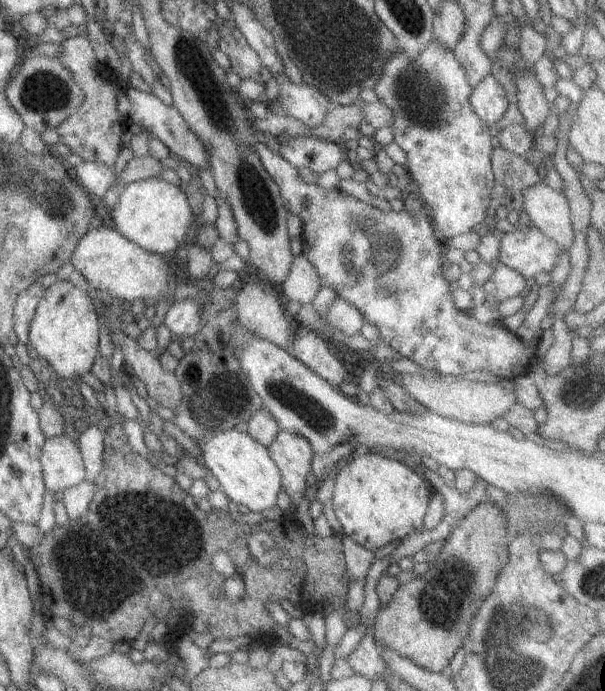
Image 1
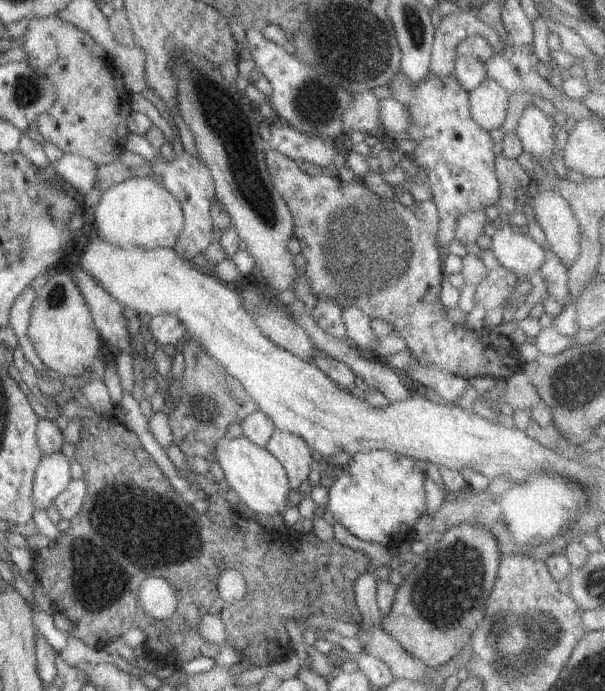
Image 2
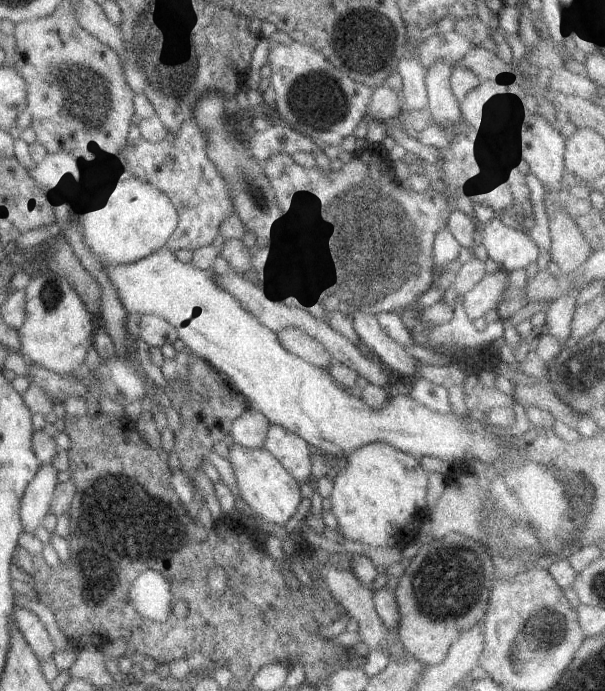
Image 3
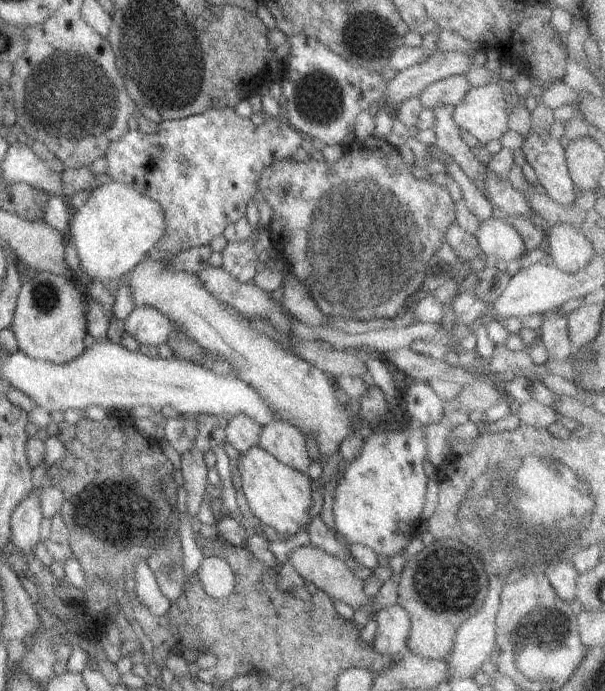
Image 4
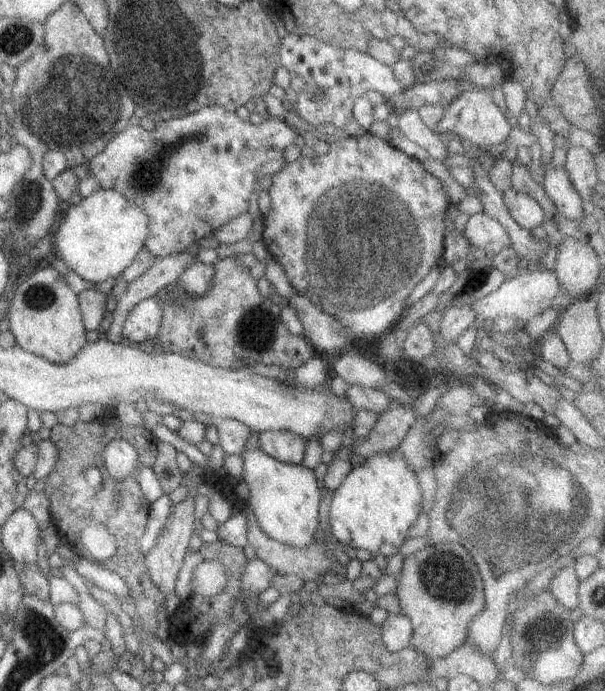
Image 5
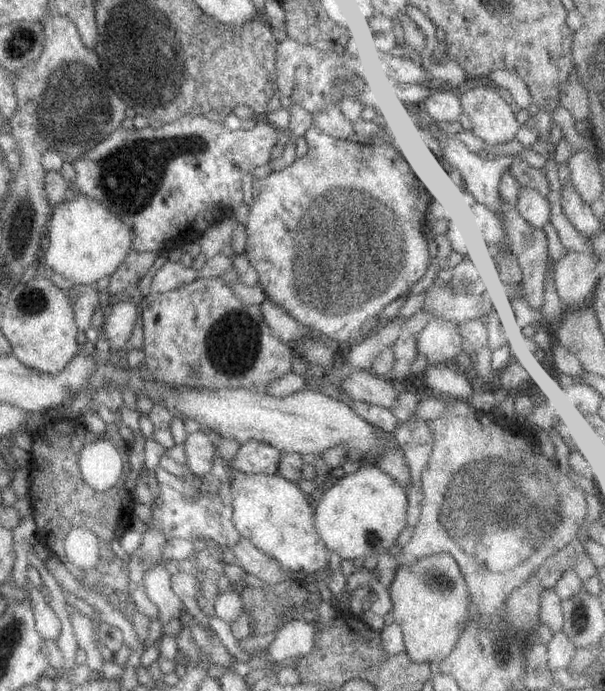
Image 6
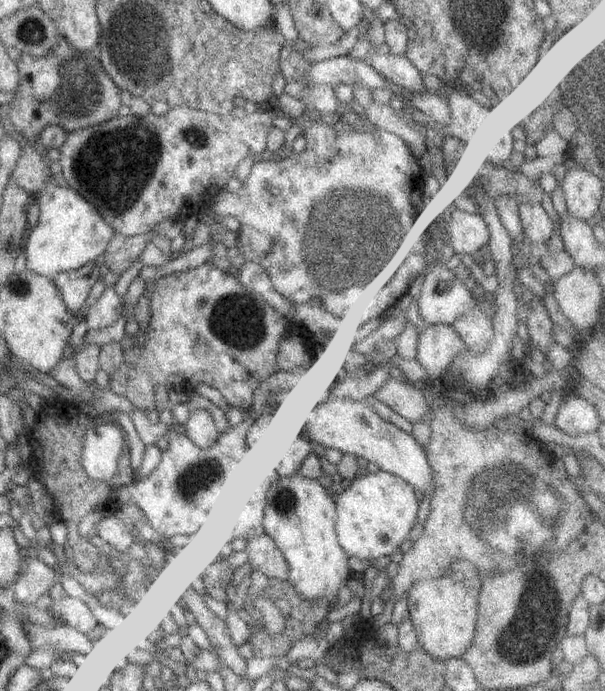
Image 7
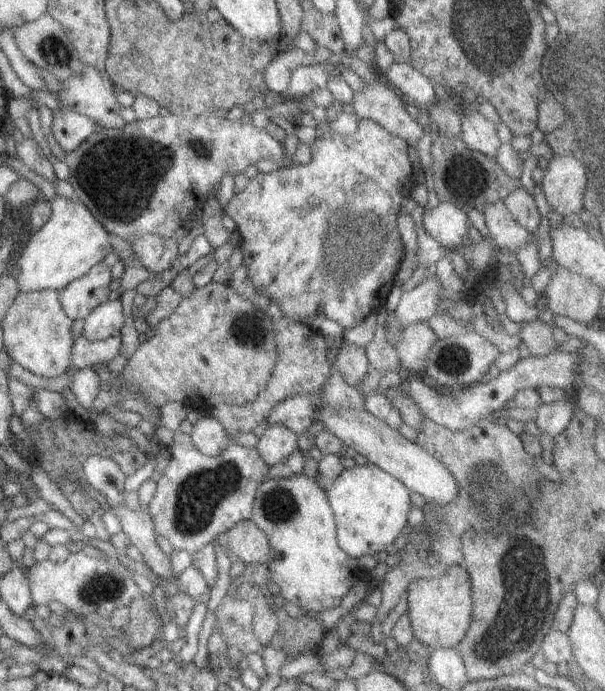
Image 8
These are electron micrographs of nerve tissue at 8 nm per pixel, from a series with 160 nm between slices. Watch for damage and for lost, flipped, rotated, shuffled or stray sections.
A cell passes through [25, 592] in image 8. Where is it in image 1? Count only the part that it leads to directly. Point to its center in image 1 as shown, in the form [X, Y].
[61, 463]

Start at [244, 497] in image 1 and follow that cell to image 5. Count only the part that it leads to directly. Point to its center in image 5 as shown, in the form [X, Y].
[284, 498]

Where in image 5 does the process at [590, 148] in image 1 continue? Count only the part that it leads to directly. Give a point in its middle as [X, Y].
[579, 164]

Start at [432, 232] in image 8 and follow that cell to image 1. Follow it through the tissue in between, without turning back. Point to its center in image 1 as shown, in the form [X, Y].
[529, 252]

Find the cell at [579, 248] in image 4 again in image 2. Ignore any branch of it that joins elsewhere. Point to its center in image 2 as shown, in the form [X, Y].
[554, 215]

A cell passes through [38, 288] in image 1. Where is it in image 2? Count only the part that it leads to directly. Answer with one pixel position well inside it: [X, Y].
[19, 314]

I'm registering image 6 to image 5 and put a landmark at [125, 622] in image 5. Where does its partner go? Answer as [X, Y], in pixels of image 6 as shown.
[110, 631]

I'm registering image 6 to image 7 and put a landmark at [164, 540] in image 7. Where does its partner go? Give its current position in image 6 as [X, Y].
[159, 558]

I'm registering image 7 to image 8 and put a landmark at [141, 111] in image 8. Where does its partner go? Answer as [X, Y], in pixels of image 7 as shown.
[132, 104]

